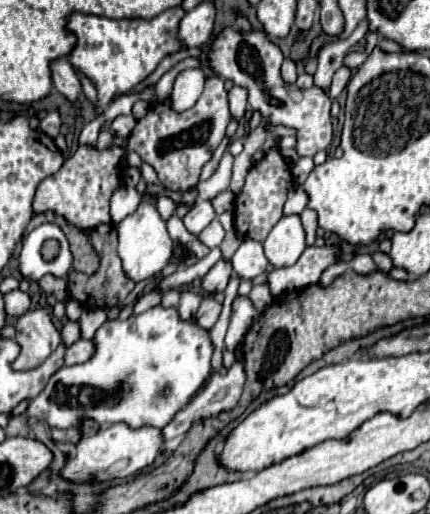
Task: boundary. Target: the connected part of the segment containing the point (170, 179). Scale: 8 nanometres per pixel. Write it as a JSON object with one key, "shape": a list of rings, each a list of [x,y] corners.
{"shape":[[[218,76],[206,80],[204,92],[198,102],[186,110],[176,112],[166,100],[150,104],[144,118],[140,118],[128,136],[128,148],[138,152],[142,162],[148,162],[164,188],[168,190],[192,190],[200,180],[200,172],[212,158],[214,150],[226,136],[226,126],[232,114],[228,108],[228,92]]]}

